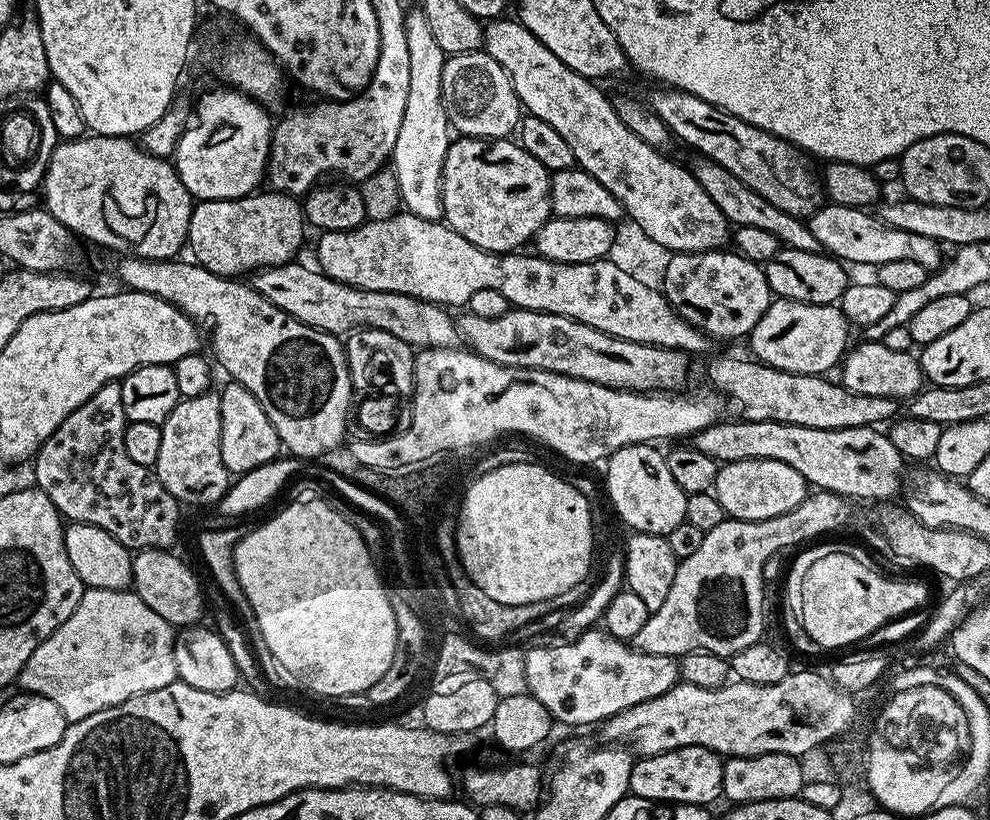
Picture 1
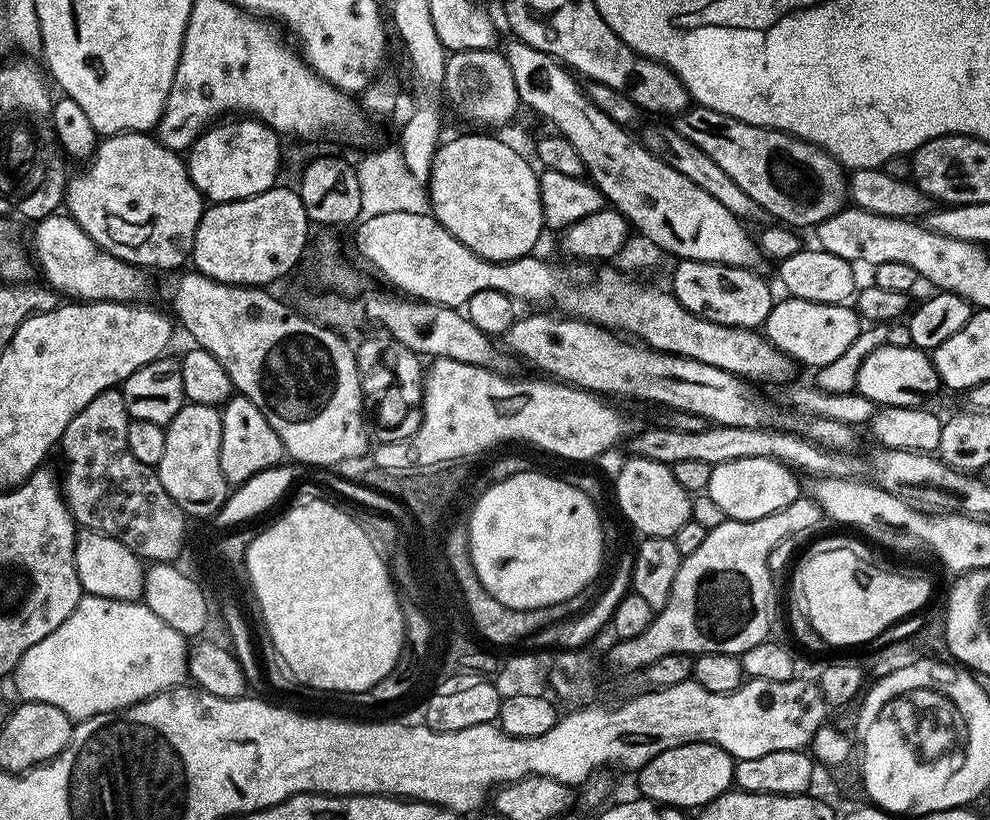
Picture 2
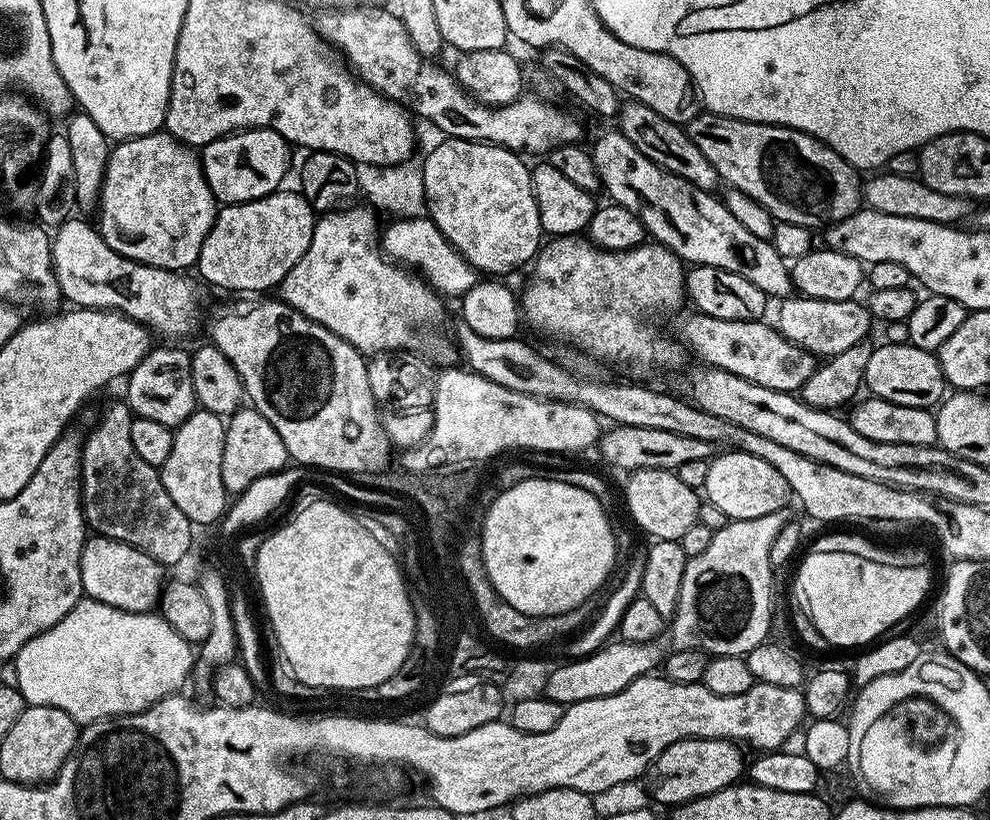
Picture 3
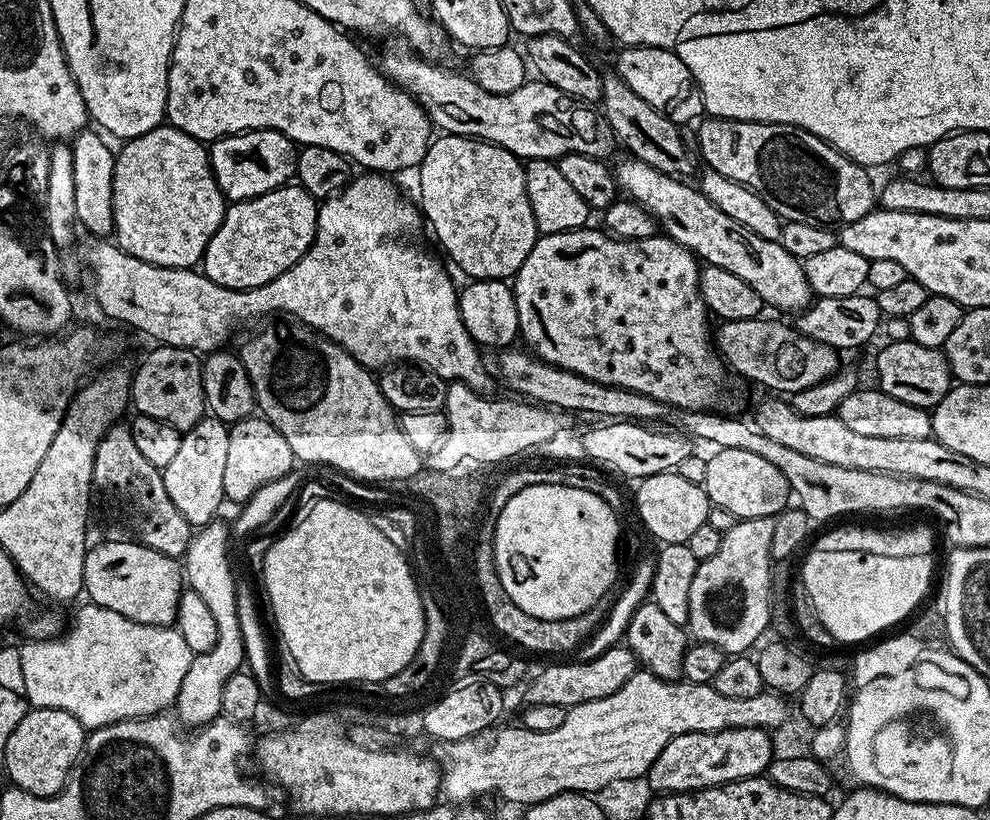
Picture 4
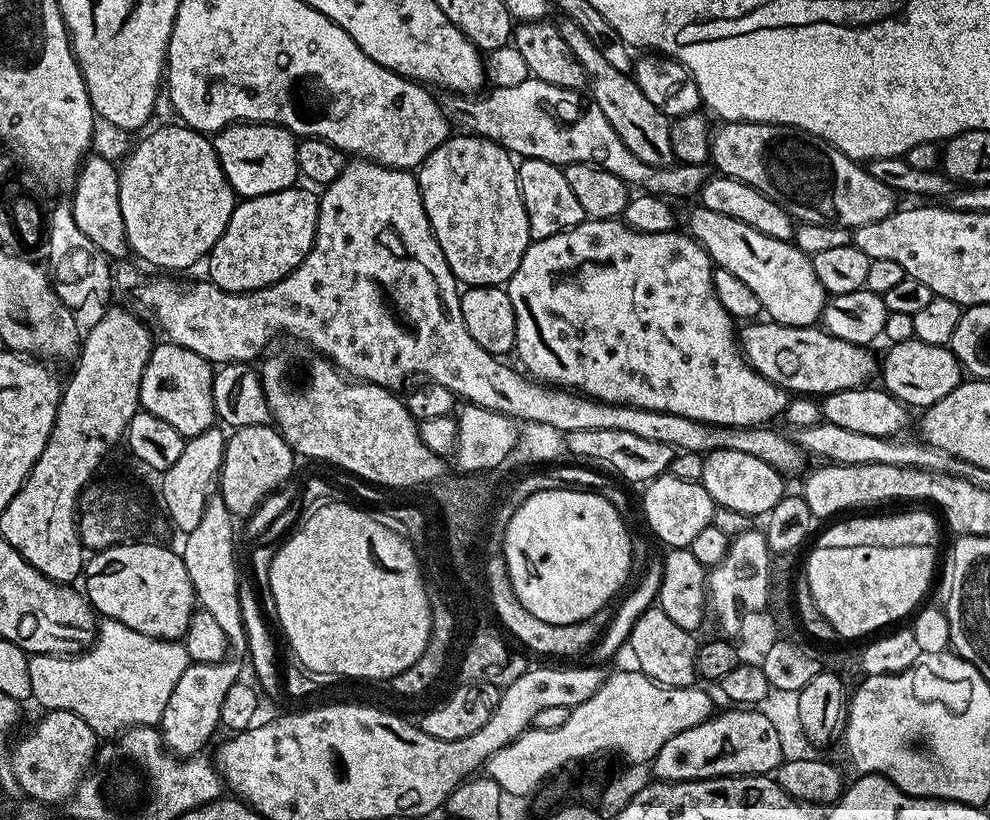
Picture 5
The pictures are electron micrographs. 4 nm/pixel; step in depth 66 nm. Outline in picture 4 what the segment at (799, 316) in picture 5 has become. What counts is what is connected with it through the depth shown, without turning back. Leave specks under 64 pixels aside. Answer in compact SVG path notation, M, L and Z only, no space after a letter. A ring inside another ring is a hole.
M625 155L623 159L614 164L619 191L627 199L637 200L643 208L646 208L655 218L661 233L668 235L674 242L686 246L691 250L692 255L703 261L705 265L730 270L730 274L738 274L738 278L742 278L746 286L754 286L754 290L763 298L769 309L781 308L784 312L796 314L812 303L814 293L810 282L806 282L803 263L796 260L794 254L787 252L779 240L767 241L766 238L752 233L746 226L740 225L729 215L718 210L718 207L712 205L700 192L699 187L692 185L691 188L683 179L662 174L654 170L654 166L646 166L646 162L642 162L637 156Z

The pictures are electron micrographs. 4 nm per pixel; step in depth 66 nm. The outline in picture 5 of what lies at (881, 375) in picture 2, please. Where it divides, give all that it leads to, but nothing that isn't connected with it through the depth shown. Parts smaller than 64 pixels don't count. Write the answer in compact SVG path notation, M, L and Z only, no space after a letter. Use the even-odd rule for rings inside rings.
M915 338L906 342L898 342L887 349L884 360L882 356L882 387L894 398L912 410L923 410L934 406L950 390L954 390L962 382L962 369L958 358L952 353L951 347L934 346Z

